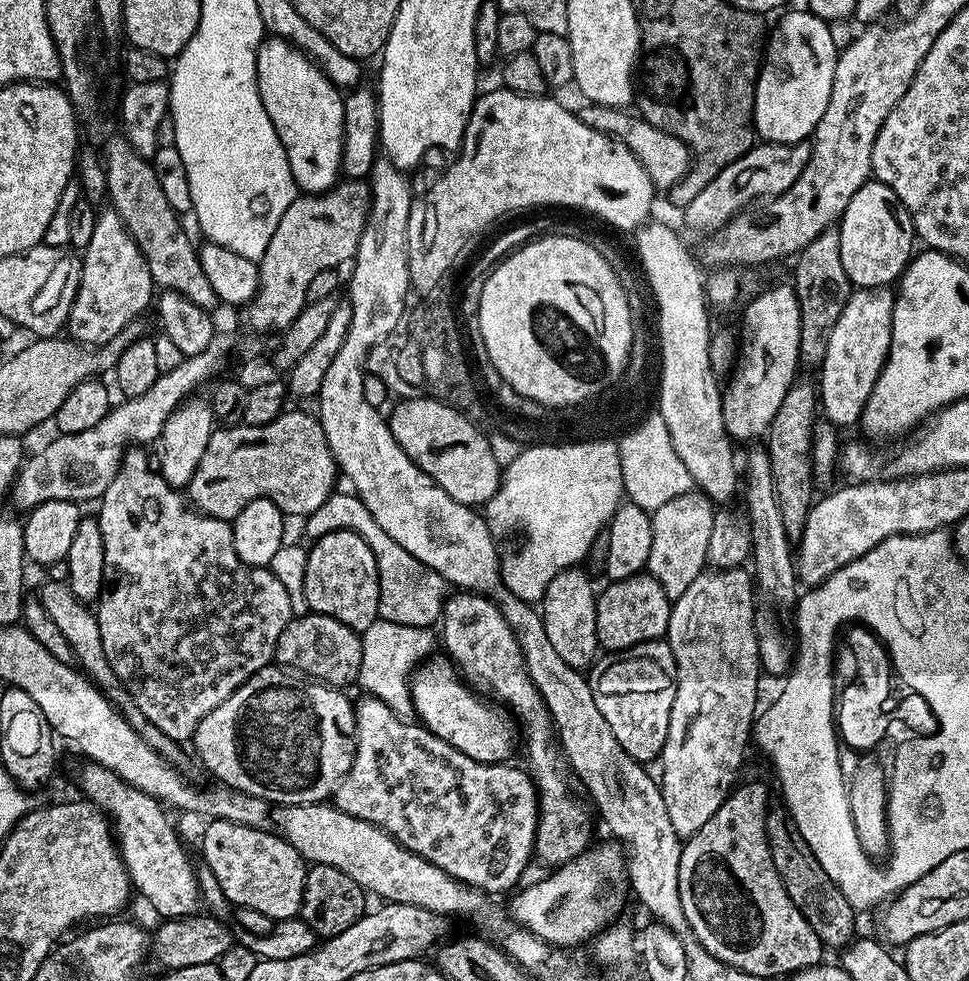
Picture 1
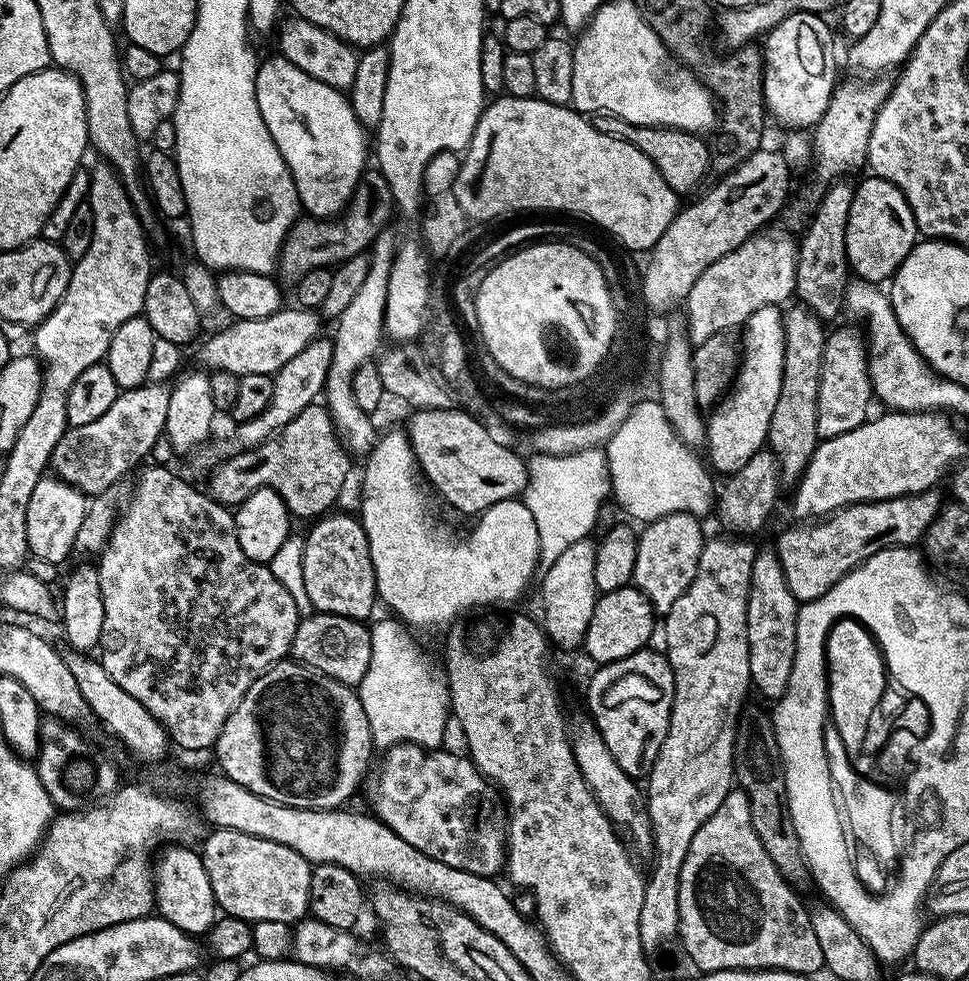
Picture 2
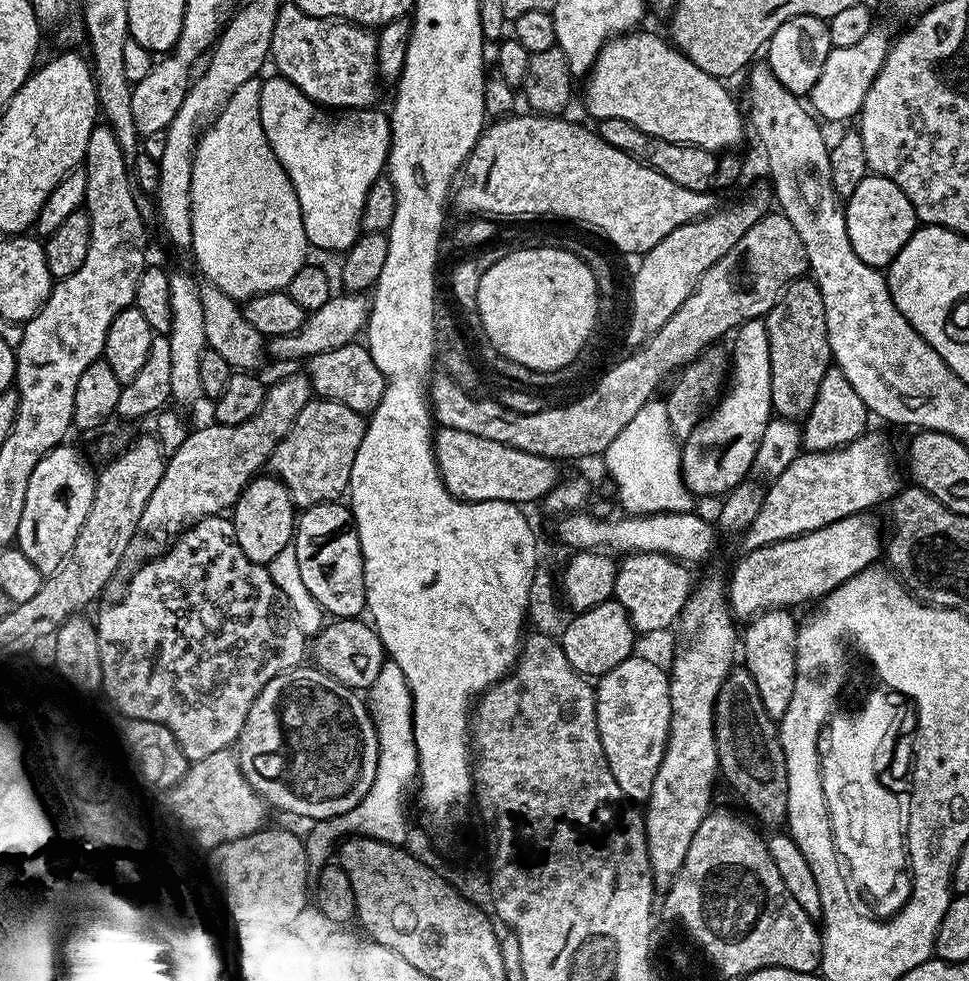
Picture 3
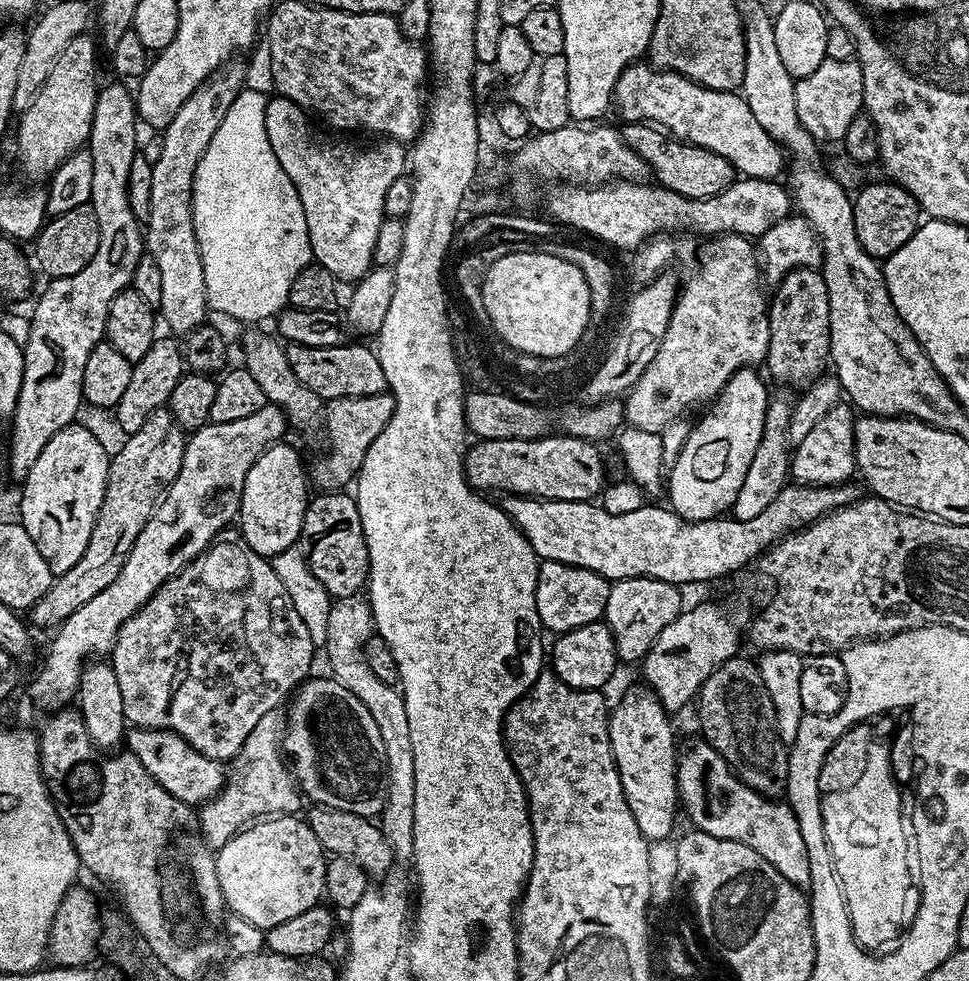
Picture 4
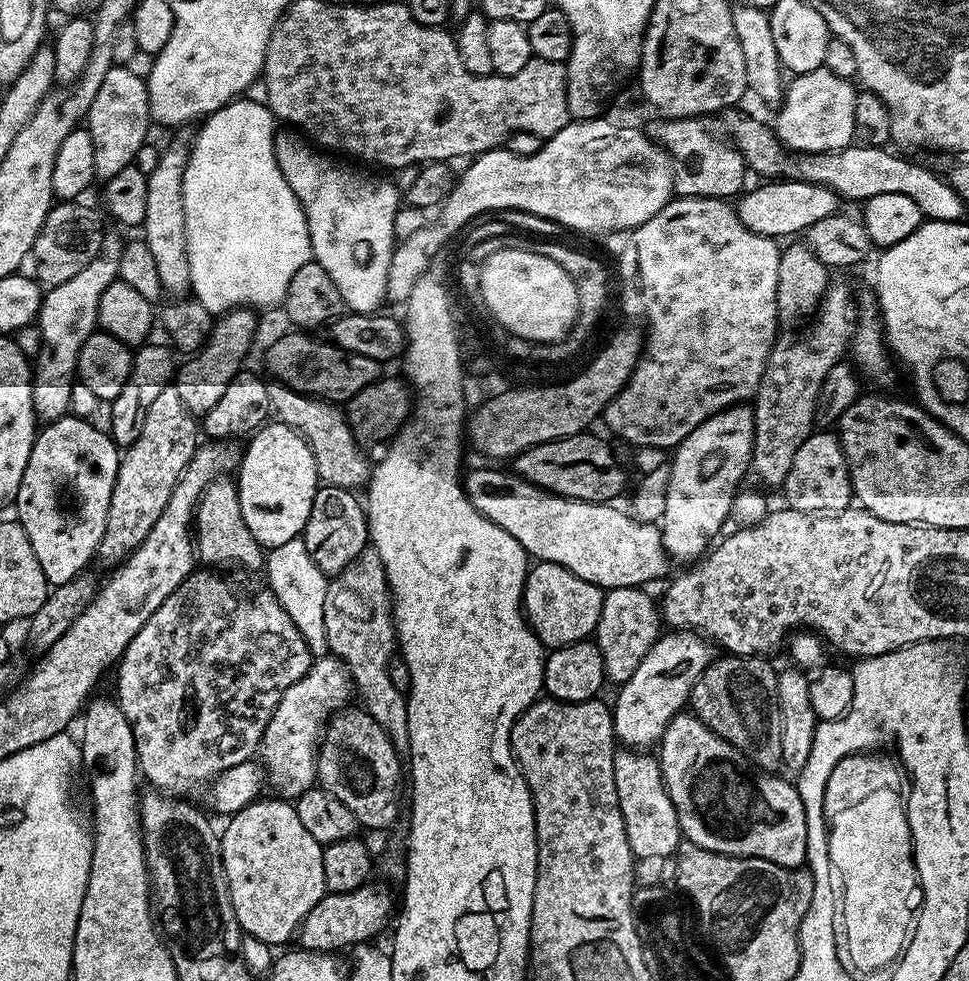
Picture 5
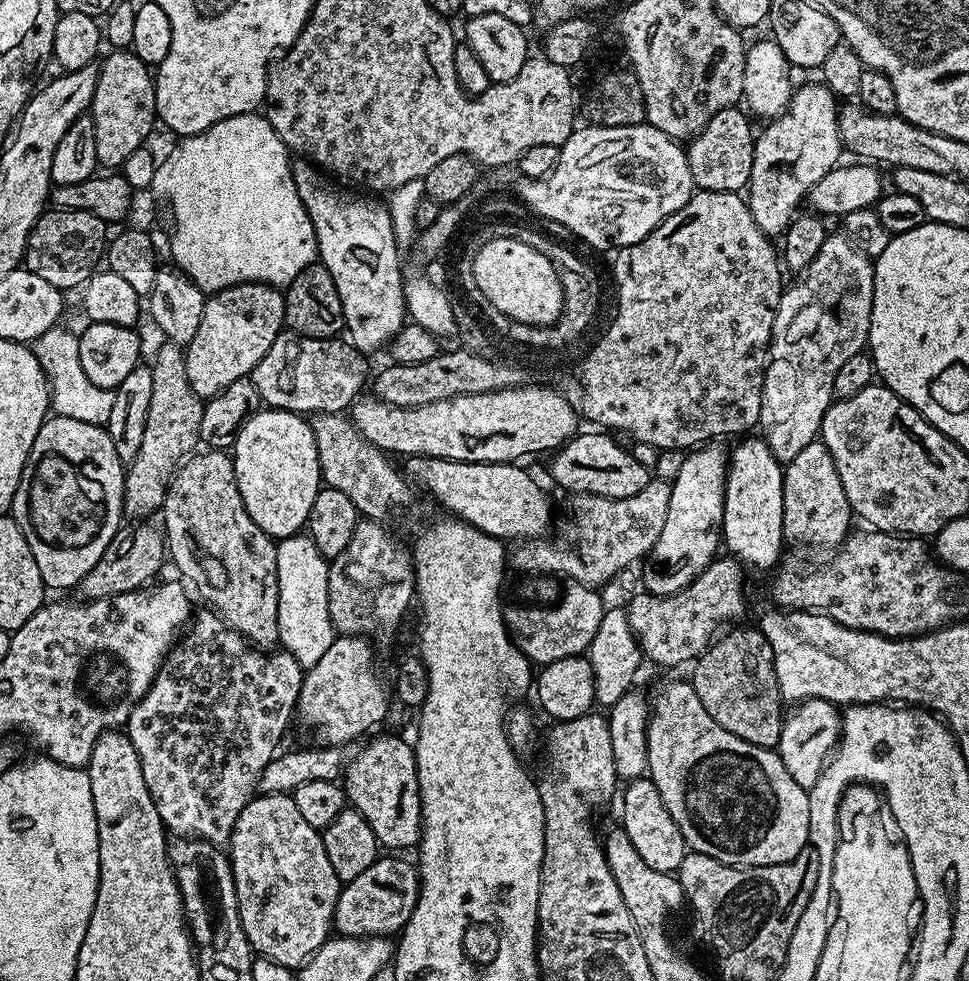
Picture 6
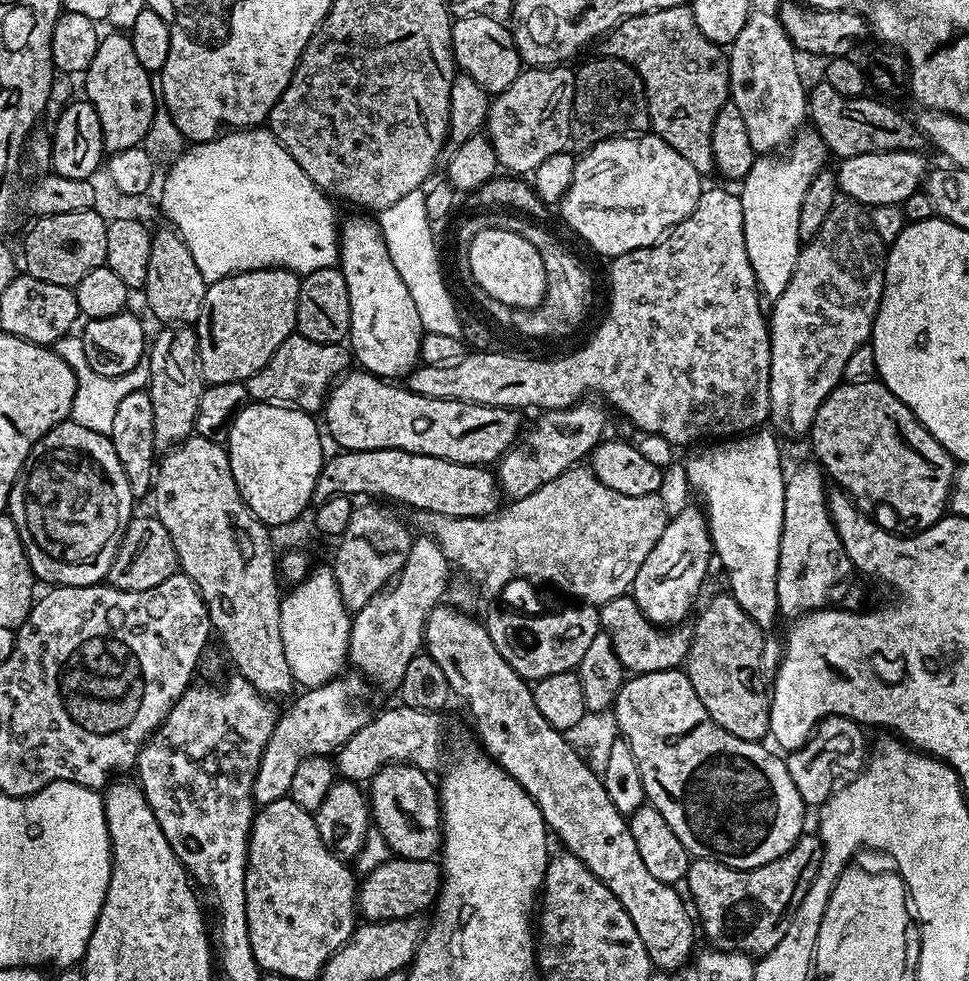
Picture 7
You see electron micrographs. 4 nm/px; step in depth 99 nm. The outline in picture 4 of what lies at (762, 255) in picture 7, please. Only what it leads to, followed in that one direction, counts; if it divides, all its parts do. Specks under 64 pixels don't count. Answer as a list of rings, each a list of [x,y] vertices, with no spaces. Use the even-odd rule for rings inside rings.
[[[825,58],[814,70],[814,74],[801,76],[796,80],[794,106],[798,106],[798,122],[817,140],[843,141],[850,121],[864,106],[864,83],[862,67],[855,59],[829,60]]]

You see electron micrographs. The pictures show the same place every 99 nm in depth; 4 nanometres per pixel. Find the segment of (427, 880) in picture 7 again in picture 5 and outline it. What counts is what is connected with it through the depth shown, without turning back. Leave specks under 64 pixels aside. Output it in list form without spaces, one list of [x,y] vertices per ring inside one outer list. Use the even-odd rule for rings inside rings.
[[[373,883],[371,886],[365,886],[359,888],[358,890],[350,890],[349,892],[328,892],[321,898],[318,902],[318,906],[314,906],[314,910],[310,910],[310,914],[306,916],[306,918],[300,923],[300,931],[298,933],[298,941],[300,940],[299,947],[303,949],[305,952],[330,952],[333,954],[339,953],[339,948],[345,948],[345,950],[351,950],[356,947],[358,944],[367,944],[369,942],[375,941],[375,936],[379,934],[380,931],[383,930],[384,927],[389,927],[390,921],[393,919],[394,916],[394,904],[392,908],[392,892],[385,886],[383,883],[376,884]]]

